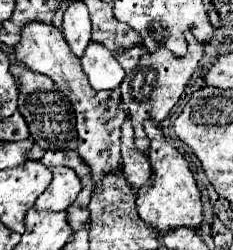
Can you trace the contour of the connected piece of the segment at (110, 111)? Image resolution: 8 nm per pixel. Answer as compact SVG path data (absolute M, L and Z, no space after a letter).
M34 22L34 24L28 24L26 28L22 28L22 40L20 44L16 46L16 58L18 62L22 62L24 66L28 66L32 72L40 72L48 78L54 80L54 84L60 88L60 92L64 92L70 102L72 102L72 108L74 108L74 114L76 114L76 130L78 130L78 154L80 158L86 162L86 166L90 168L90 178L92 178L92 184L94 188L98 188L104 180L104 176L108 174L118 174L120 168L122 168L122 156L120 156L120 128L126 120L126 110L122 108L122 100L120 100L120 92L118 90L112 90L112 92L96 92L90 84L88 84L88 78L84 76L82 68L80 68L80 60L76 56L72 56L72 50L68 48L68 42L64 40L64 34L62 30L54 28L52 24L40 24L40 22Z

